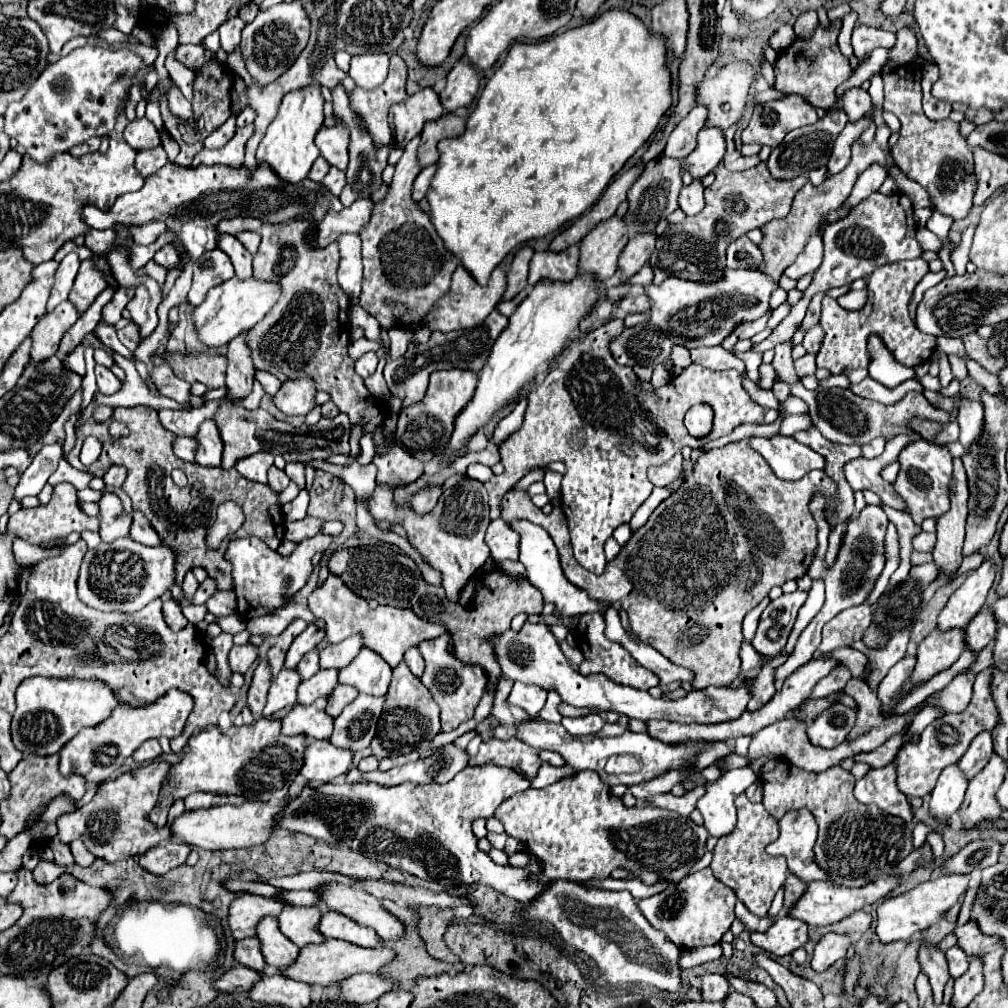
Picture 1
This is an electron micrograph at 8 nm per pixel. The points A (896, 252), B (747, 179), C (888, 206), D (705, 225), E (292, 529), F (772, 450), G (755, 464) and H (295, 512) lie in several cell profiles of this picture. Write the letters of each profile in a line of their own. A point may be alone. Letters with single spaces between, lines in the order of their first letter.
A C
B D
E
F
G
H

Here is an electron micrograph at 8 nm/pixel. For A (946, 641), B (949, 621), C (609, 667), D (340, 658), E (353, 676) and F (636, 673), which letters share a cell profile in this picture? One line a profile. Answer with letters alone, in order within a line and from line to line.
A
B
C F
D
E

